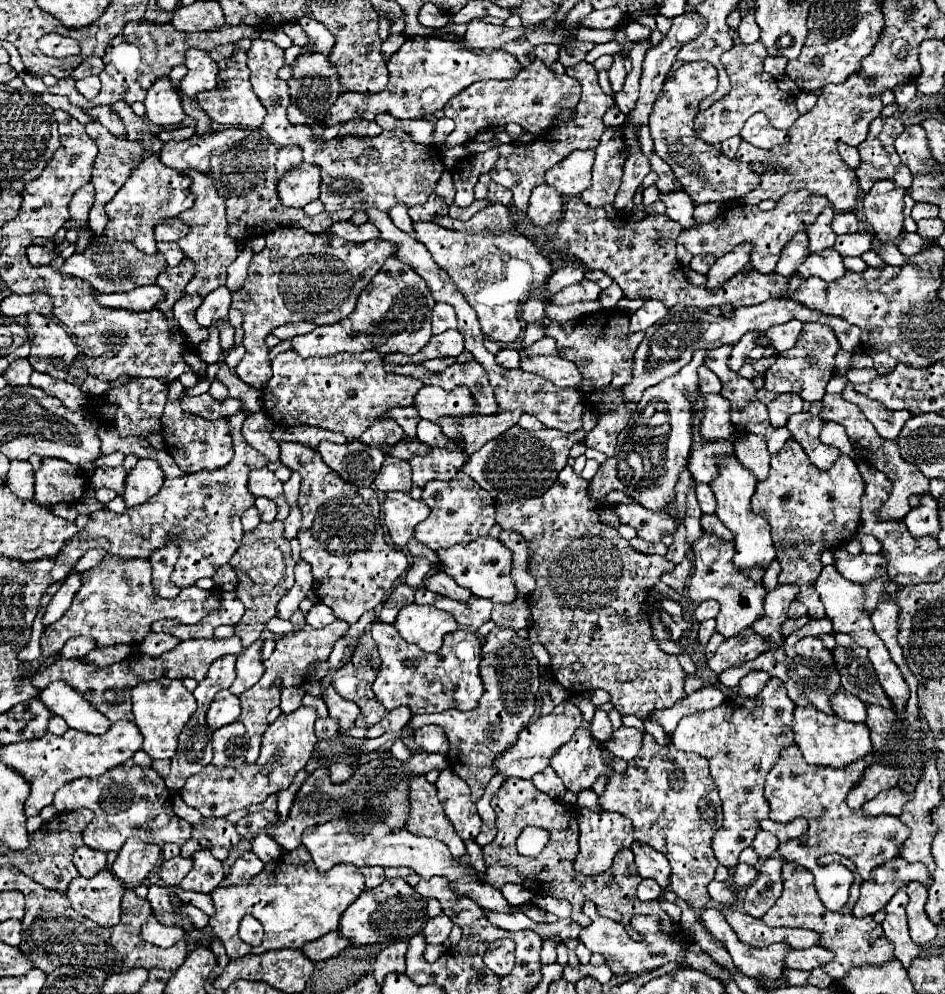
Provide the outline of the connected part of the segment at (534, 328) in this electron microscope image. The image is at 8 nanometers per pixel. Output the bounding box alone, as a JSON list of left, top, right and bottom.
[519,324,543,348]

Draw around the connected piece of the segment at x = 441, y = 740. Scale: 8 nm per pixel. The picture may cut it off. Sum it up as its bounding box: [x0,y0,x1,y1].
[415,726,449,754]

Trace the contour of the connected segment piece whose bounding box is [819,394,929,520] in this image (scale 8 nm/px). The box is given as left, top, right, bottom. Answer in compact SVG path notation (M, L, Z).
M825 394L821 402L823 402L823 408L821 408L821 414L819 414L821 420L839 422L839 424L847 430L847 436L849 436L851 444L859 444L859 446L861 446L859 450L861 450L861 454L865 454L863 460L867 460L871 466L875 466L877 470L885 472L885 474L891 478L891 482L893 482L893 492L891 492L889 502L885 502L883 510L879 510L879 516L881 516L881 518L887 518L887 520L901 520L901 518L905 518L907 512L909 512L909 502L907 502L909 496L911 496L911 494L929 492L929 480L927 480L915 466L911 466L909 462L905 462L905 460L901 458L899 446L897 446L895 440L885 440L885 438L881 438L881 436L877 434L877 430L873 428L873 424L863 416L863 412L861 412L855 404L843 400L841 394Z

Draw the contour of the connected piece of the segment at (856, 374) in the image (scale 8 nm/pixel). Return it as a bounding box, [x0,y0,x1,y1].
[847,368,877,384]

